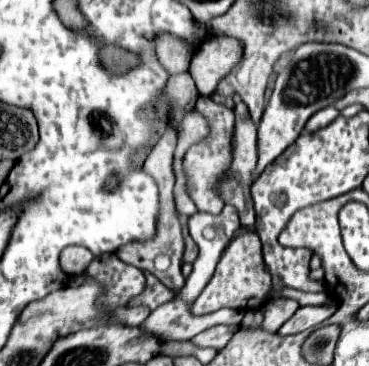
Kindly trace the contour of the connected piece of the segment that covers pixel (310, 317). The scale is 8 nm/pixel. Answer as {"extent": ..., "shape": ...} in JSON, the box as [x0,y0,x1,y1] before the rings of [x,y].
{"extent":[280,307,336,335],"shape":[[[300,307],[282,327],[280,327],[280,335],[294,335],[306,329],[312,329],[316,325],[320,325],[324,319],[328,319],[332,313],[336,311],[336,307]]]}

